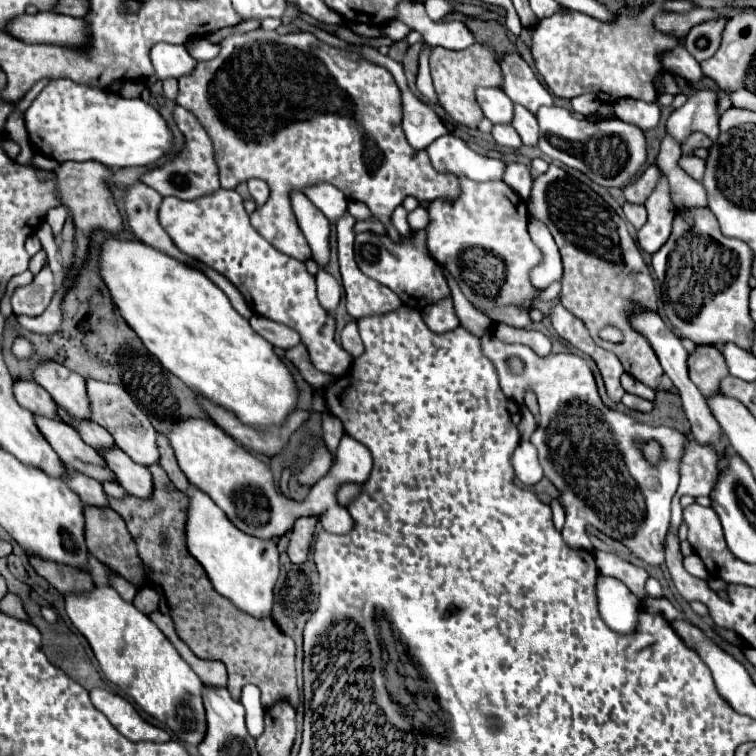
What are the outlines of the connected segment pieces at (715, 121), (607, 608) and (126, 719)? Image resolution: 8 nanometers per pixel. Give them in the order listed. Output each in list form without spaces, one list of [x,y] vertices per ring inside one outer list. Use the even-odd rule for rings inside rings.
[[[698,90],[688,96],[688,102],[674,110],[666,122],[666,134],[682,144],[692,132],[700,130],[712,142],[716,142],[719,131],[719,116],[716,114],[716,90]]]
[[[598,576],[596,582],[598,610],[608,628],[618,634],[632,634],[638,628],[638,618],[642,612],[640,600],[628,590],[624,582],[612,576]]]
[[[102,688],[90,690],[92,704],[108,716],[116,730],[120,730],[128,740],[134,742],[168,742],[170,734],[158,726],[148,724],[136,708],[118,694],[112,694]]]

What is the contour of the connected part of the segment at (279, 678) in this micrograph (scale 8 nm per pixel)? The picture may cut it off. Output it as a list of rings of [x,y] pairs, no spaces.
[[[150,466],[150,470],[156,482],[154,498],[110,498],[110,508],[124,518],[142,562],[150,568],[150,582],[154,582],[154,588],[160,594],[160,612],[174,620],[176,634],[198,658],[224,662],[228,668],[228,692],[234,700],[240,698],[244,684],[256,684],[262,692],[262,706],[266,710],[278,702],[286,702],[296,708],[300,704],[300,696],[294,668],[294,640],[282,634],[274,620],[254,620],[248,614],[242,614],[242,610],[212,588],[204,568],[186,548],[188,496],[170,482],[160,466]]]

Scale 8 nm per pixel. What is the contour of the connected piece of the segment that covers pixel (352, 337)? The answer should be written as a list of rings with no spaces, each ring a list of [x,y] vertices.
[[[348,322],[348,324],[346,324],[346,328],[344,328],[342,334],[340,334],[340,342],[342,342],[342,348],[344,348],[352,358],[358,358],[358,354],[364,352],[364,344],[362,344],[362,338],[360,338],[360,332],[358,332],[356,322]]]

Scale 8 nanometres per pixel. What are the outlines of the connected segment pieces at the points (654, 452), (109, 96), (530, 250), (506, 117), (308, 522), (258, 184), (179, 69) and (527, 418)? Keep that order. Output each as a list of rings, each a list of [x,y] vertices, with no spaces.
[[[646,440],[646,442],[642,442],[642,454],[644,454],[644,458],[646,458],[650,464],[656,464],[658,460],[664,458],[664,456],[662,456],[662,446],[660,446],[660,442],[656,442],[656,440]]]
[[[50,80],[26,110],[26,130],[34,152],[58,162],[96,160],[108,168],[148,166],[174,148],[174,134],[156,108],[140,98],[122,98],[110,90]]]
[[[460,176],[460,196],[454,198],[454,202],[446,198],[438,198],[428,206],[430,212],[430,224],[428,224],[428,250],[436,258],[440,266],[444,266],[454,280],[458,282],[462,294],[480,310],[494,310],[504,306],[516,306],[522,308],[526,300],[535,299],[550,301],[558,297],[561,291],[561,283],[553,283],[548,288],[539,290],[530,282],[530,270],[542,262],[540,248],[532,242],[528,234],[528,206],[526,202],[514,194],[504,182],[474,182],[470,178]]]
[[[478,88],[476,100],[492,124],[512,124],[514,104],[500,88]]]
[[[302,516],[296,520],[294,528],[292,528],[292,536],[290,536],[290,544],[288,544],[288,556],[294,564],[302,564],[308,558],[308,550],[310,550],[310,542],[314,536],[314,528],[316,528],[318,518],[316,516]]]
[[[252,178],[252,180],[248,180],[248,190],[250,190],[250,194],[252,194],[252,200],[256,202],[256,208],[260,208],[260,206],[268,200],[270,190],[268,190],[266,182]]]
[[[156,44],[150,52],[156,78],[182,78],[192,74],[194,66],[198,64],[186,50],[186,46],[174,46],[174,44]]]
[[[525,406],[521,407],[521,420],[520,424],[518,424],[517,428],[520,430],[520,436],[522,436],[522,440],[528,440],[530,436],[532,436],[532,432],[536,430],[536,420],[534,420],[534,416],[530,414],[530,410]]]

